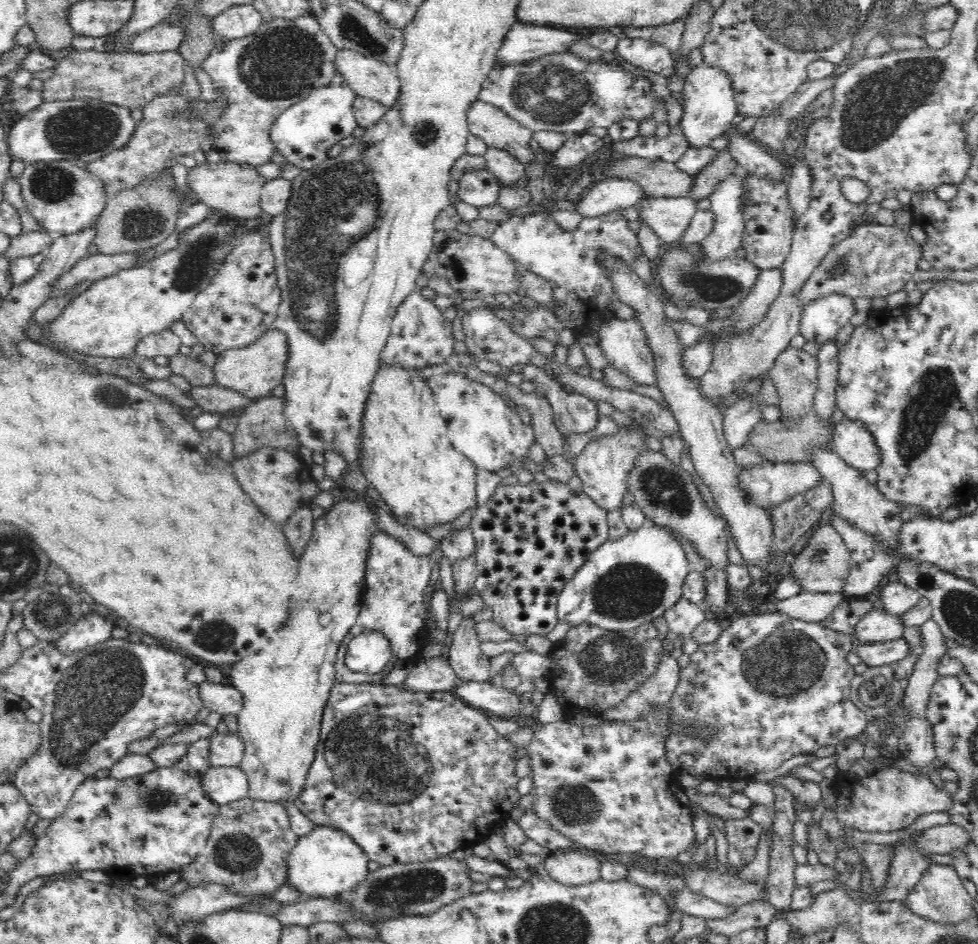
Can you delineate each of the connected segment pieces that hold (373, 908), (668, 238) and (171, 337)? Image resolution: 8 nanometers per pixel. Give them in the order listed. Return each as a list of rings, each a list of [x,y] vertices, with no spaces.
[[[445,855],[430,862],[418,864],[393,864],[392,866],[383,866],[382,870],[370,872],[368,878],[362,882],[358,888],[352,891],[346,891],[342,895],[346,899],[354,899],[358,908],[370,913],[372,917],[395,917],[403,914],[426,914],[437,911],[438,908],[453,903],[461,896],[466,896],[470,890],[473,881],[468,877],[468,868],[466,865],[453,857]]]
[[[642,195],[633,205],[637,220],[664,243],[675,242],[696,210],[696,202],[684,196]]]
[[[170,329],[144,337],[134,347],[131,355],[141,356],[142,358],[156,358],[156,356],[176,356],[184,350],[180,338]]]

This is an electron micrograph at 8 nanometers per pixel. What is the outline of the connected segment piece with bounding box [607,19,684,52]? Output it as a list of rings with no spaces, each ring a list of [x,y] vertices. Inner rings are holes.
[[[680,19],[652,26],[609,27],[607,32],[616,36],[619,40],[622,38],[642,38],[660,44],[668,51],[674,52],[680,44],[680,38],[682,38],[682,32],[684,32],[683,28],[684,22]]]

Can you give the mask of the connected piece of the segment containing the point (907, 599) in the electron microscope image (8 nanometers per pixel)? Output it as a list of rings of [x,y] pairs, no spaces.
[[[901,580],[882,586],[877,595],[884,603],[886,612],[898,617],[917,606],[921,598],[916,590],[904,585]]]

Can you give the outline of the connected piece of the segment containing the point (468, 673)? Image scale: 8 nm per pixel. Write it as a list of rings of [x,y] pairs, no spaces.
[[[463,616],[451,635],[448,664],[462,681],[489,680],[490,658],[480,650],[476,624],[476,619]]]

